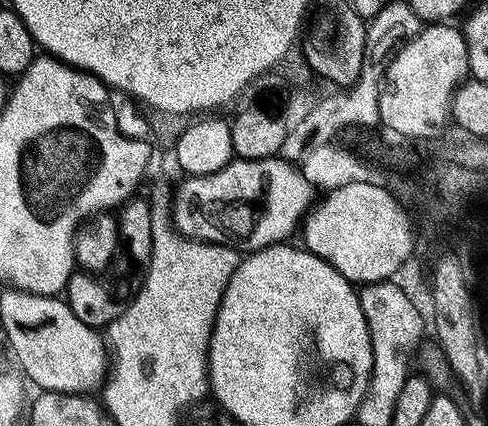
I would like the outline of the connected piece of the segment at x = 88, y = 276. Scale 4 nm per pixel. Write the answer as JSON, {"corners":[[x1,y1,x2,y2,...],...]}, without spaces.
{"corners":[[132,197,123,204,117,218,121,224,121,243,129,254,135,258,135,271,127,267,116,266,115,279,102,283,102,278,91,273,72,273,65,288,65,298,73,314,90,327,106,329,121,313,125,313,128,305,135,300,137,284,140,282,140,273,146,272,151,265,151,250,153,249,153,229,151,228,151,204,146,198]]}

